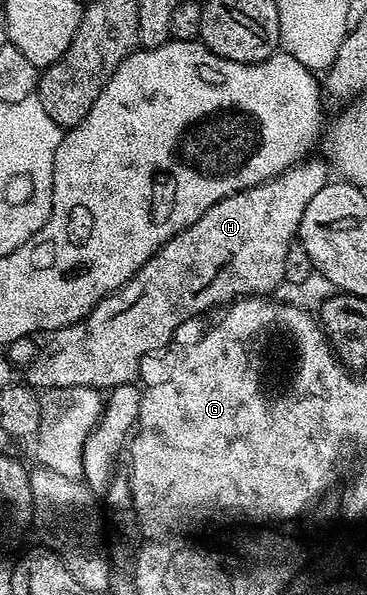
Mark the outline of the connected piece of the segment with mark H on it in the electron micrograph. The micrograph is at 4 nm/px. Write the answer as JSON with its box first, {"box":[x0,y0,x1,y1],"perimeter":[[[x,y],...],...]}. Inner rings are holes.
{"box":[24,159,331,391],"perimeter":[[[313,159],[302,160],[261,185],[224,197],[194,225],[172,237],[127,284],[106,295],[81,321],[50,332],[49,342],[41,345],[41,354],[35,363],[24,366],[24,384],[38,391],[108,391],[116,385],[128,385],[138,380],[141,360],[151,353],[164,350],[168,346],[165,344],[176,335],[177,328],[184,321],[191,320],[196,313],[212,305],[224,306],[237,298],[272,294],[276,286],[285,280],[284,267],[288,249],[297,241],[297,228],[303,219],[303,211],[307,211],[307,203],[311,203],[315,194],[331,180],[330,166],[324,160],[309,160]]]}

